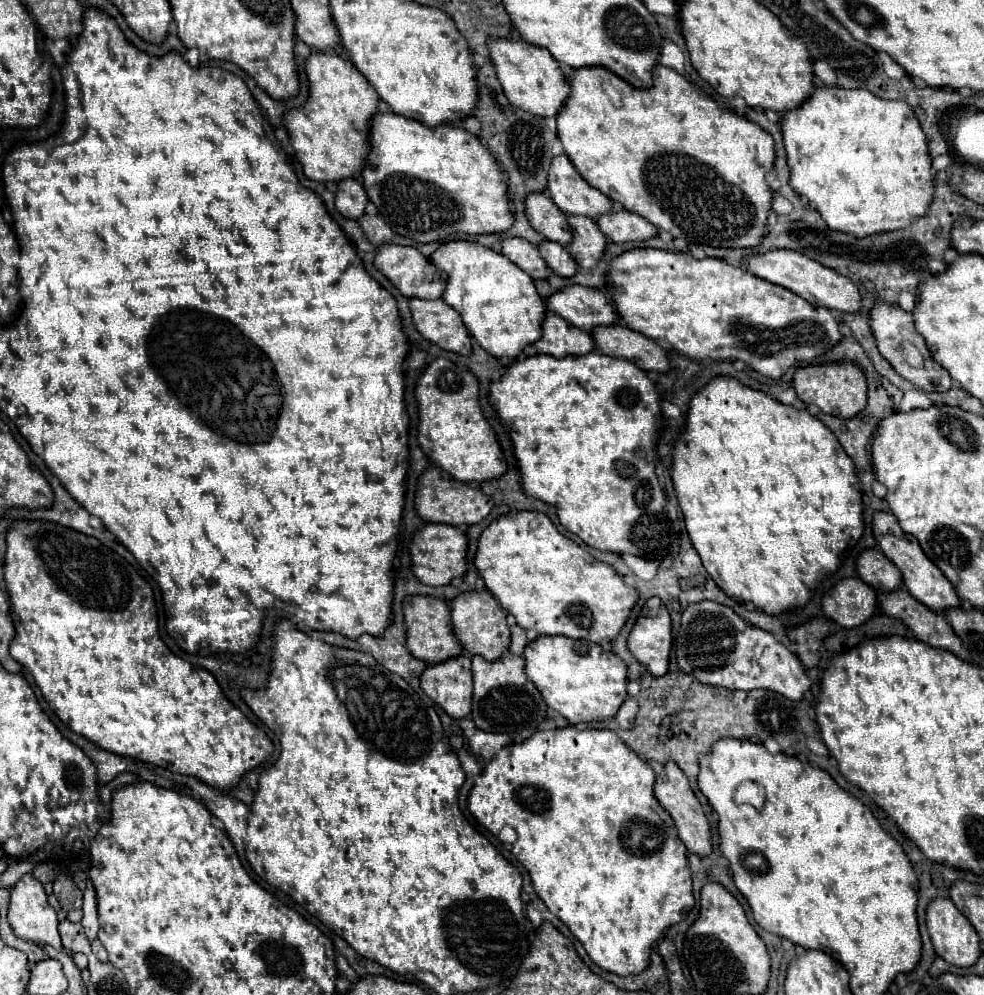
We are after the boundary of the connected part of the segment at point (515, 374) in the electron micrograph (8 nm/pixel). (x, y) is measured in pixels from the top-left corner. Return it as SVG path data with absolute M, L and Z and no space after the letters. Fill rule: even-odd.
M587 353L587 355L569 355L563 359L555 359L551 355L533 355L533 357L521 357L515 359L511 363L511 367L507 369L507 373L501 377L499 383L491 385L491 393L489 393L489 401L491 405L497 409L497 415L503 423L509 423L513 427L511 431L511 439L515 445L515 457L519 461L519 471L521 471L521 481L523 481L523 489L527 495L541 499L549 505L553 505L557 509L559 515L559 523L579 535L583 539L583 543L587 543L593 549L599 551L611 551L611 553L631 553L631 555L639 555L645 559L665 559L671 553L671 547L675 543L675 531L671 527L671 521L667 517L667 497L665 491L657 479L655 473L655 441L659 437L659 423L657 419L661 417L661 397L653 385L653 381L647 377L647 373L637 367L635 363L627 361L627 359L611 359L609 355L599 355L599 353Z

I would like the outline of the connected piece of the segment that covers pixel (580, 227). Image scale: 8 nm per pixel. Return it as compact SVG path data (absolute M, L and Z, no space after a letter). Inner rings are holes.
M569 215L569 225L573 231L573 243L567 247L567 251L581 269L595 267L607 249L605 235L601 235L597 223L589 217Z

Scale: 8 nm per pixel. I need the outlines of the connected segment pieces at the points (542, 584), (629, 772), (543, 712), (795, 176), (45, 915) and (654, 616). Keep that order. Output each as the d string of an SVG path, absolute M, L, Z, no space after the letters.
M519 511L493 521L479 537L475 567L501 607L517 619L517 625L537 629L541 635L565 635L591 643L609 643L619 635L631 609L639 601L637 589L629 587L611 565L593 559L585 549L561 535L545 513Z
M569 725L565 729L537 731L527 741L501 749L493 757L493 761L483 769L481 781L471 789L469 803L467 803L469 811L477 817L477 821L481 825L485 825L493 835L497 835L505 825L509 825L517 831L517 841L513 843L513 855L527 867L537 895L545 901L549 911L555 913L571 929L571 933L583 943L589 957L601 969L607 969L617 975L631 975L631 973L635 975L635 973L647 969L647 963L651 961L649 957L651 957L653 943L665 933L665 929L679 923L695 907L695 897L693 897L693 887L691 887L691 871L687 865L687 849L677 835L677 827L673 827L671 815L655 799L655 793L653 793L655 779L657 779L657 775L651 769L651 765L645 763L643 759L639 759L639 755L635 755L635 751L631 751L617 737L615 731L607 731L607 729L599 731L593 727L577 729L575 725Z
M505 653L497 661L473 657L473 721L483 731L493 733L517 733L523 729L535 729L547 719L547 705L537 687L525 675L525 659L521 655Z
M817 87L801 107L783 115L781 129L791 167L791 187L821 213L831 229L863 239L867 235L909 227L927 213L935 193L933 161L927 137L911 105L905 101L879 99L865 89Z
M25 873L13 887L11 887L11 903L9 903L9 923L13 927L13 931L23 937L29 939L37 945L51 945L55 949L61 949L61 937L57 931L57 913L53 911L53 907L47 901L47 893L43 889L43 883L39 879L35 879L31 873Z
M651 597L629 635L629 649L655 677L661 677L669 669L671 647L673 629L669 611L657 597Z

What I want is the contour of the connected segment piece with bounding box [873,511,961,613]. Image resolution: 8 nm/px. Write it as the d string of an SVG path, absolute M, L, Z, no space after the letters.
M877 511L873 517L873 533L875 539L881 547L881 551L899 567L901 575L903 575L903 583L909 589L909 593L921 601L923 605L927 605L933 611L947 611L947 607L961 607L961 601L957 597L955 587L949 583L949 579L939 571L939 567L935 567L931 563L931 559L927 559L923 555L923 549L919 547L919 541L913 535L905 535L895 519L893 513L885 513L885 511Z

